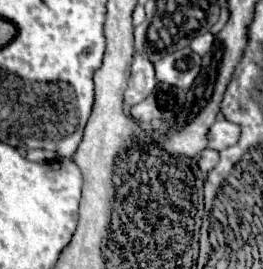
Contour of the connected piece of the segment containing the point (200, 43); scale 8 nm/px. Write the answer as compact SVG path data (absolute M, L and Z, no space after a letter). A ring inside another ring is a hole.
M206 33L206 35L194 37L194 41L192 41L190 47L192 47L198 55L204 55L204 53L212 47L212 43L214 43L214 35L212 35L212 33Z

